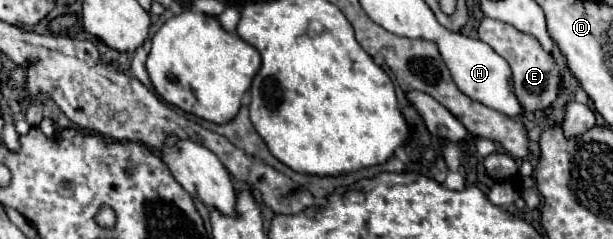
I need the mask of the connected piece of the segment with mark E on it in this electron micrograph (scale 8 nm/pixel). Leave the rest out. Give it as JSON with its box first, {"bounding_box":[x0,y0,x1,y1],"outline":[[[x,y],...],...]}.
{"bounding_box":[478,18,560,112],"outline":[[[484,18],[478,26],[478,38],[482,42],[486,42],[488,46],[492,46],[510,64],[512,86],[514,86],[516,98],[518,98],[524,112],[544,110],[556,100],[558,84],[560,84],[558,66],[556,66],[554,58],[542,50],[540,42],[532,34],[524,34],[524,32],[512,28],[510,24],[504,24],[504,22],[498,22],[492,18]]]}

